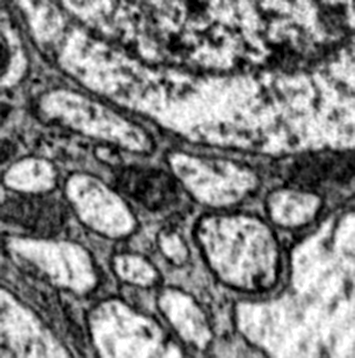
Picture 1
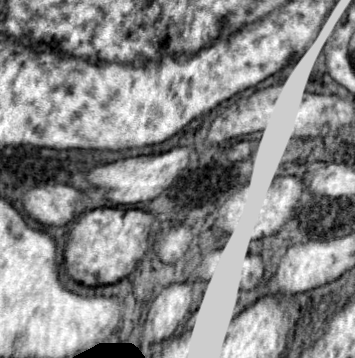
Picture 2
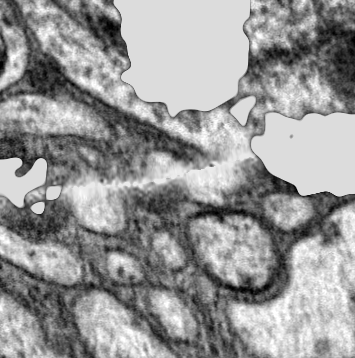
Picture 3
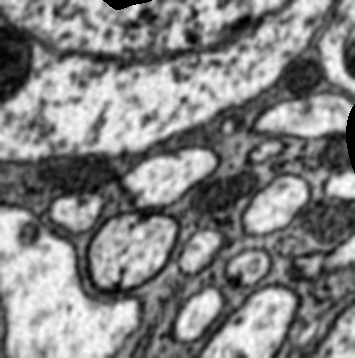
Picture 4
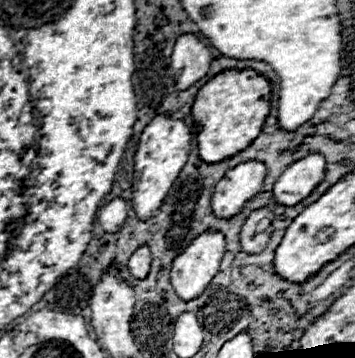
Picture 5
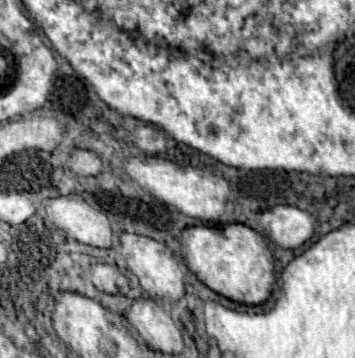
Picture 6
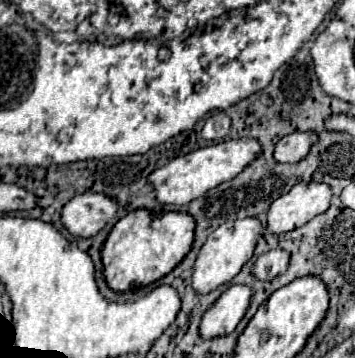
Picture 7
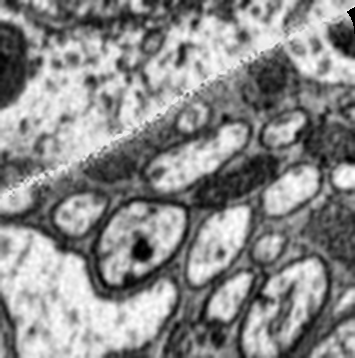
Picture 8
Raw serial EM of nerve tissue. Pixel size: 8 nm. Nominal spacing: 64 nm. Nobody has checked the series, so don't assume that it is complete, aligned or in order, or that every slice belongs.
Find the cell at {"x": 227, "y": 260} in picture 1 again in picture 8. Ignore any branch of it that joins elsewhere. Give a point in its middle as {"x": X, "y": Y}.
{"x": 140, "y": 238}

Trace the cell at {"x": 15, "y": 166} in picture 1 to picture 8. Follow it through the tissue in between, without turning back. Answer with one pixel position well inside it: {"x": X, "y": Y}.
{"x": 346, "y": 176}

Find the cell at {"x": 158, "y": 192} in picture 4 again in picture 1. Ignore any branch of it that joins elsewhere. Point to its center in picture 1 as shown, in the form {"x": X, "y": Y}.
{"x": 216, "y": 183}

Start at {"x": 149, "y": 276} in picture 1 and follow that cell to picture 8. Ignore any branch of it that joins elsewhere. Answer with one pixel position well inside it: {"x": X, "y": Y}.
{"x": 268, "y": 247}

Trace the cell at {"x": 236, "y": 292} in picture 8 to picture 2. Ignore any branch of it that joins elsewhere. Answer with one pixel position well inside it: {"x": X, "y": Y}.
{"x": 166, "y": 313}

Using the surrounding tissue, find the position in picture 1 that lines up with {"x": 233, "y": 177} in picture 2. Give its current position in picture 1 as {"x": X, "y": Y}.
{"x": 112, "y": 181}

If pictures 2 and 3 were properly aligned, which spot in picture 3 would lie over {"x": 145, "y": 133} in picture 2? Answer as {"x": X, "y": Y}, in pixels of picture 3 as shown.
{"x": 201, "y": 135}

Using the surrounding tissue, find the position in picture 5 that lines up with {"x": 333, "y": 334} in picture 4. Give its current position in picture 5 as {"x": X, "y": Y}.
{"x": 330, "y": 304}

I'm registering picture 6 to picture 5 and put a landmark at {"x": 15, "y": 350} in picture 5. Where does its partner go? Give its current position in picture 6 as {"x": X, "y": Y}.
{"x": 14, "y": 31}

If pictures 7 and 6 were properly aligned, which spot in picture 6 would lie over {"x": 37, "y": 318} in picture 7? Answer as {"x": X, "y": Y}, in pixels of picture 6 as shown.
{"x": 335, "y": 330}

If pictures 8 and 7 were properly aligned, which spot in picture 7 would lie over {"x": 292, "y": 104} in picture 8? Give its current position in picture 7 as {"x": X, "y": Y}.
{"x": 313, "y": 121}

